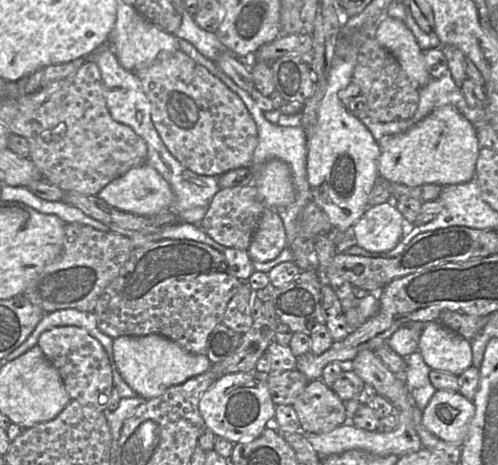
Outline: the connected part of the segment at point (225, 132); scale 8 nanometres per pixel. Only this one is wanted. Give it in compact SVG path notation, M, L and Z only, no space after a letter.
M181 49L161 52L148 66L135 72L151 105L151 119L169 152L187 169L200 175L224 174L229 170L251 168L258 143L257 126L241 98L219 78L191 59Z

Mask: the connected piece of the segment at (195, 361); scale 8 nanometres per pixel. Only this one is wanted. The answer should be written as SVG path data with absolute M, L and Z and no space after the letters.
M160 334L119 336L113 339L113 355L124 381L144 400L157 397L169 387L203 374L212 364L207 355L189 353Z

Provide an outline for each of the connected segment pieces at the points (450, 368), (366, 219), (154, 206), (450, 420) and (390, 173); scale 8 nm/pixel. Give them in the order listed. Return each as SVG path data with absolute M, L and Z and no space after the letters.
M439 321L426 323L419 337L418 351L431 369L458 377L472 365L471 342Z
M392 201L370 206L351 226L355 244L369 252L393 249L403 237L405 218Z
M147 163L131 168L111 181L100 190L97 196L113 208L140 216L155 216L171 210L175 198L169 183Z
M437 390L422 410L424 427L436 437L461 447L475 415L475 404L459 391Z
M452 105L435 109L406 132L388 139L379 146L379 178L410 187L431 183L445 186L470 181L475 177L476 162L481 148L473 124Z

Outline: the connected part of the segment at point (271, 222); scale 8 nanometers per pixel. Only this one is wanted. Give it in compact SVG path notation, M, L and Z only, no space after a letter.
M265 207L253 234L247 253L252 261L267 262L275 259L286 247L286 234L278 213Z

